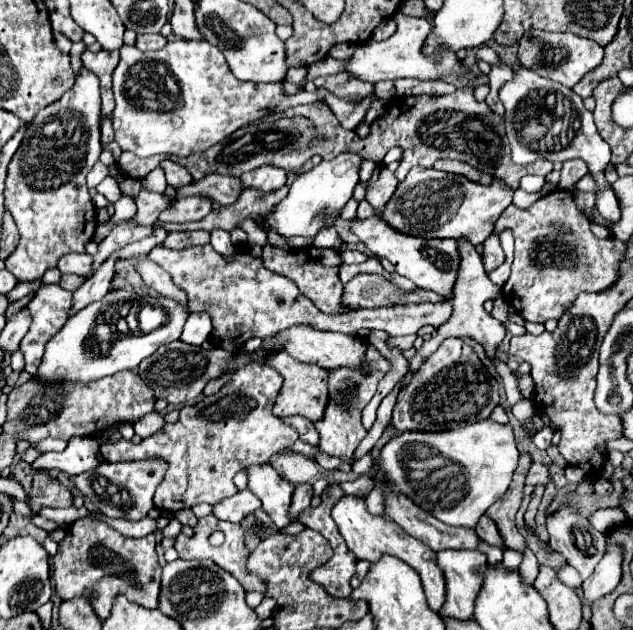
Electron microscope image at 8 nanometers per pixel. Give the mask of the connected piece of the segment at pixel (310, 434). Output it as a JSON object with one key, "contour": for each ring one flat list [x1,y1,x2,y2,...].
{"contour":[[293,415,293,417,279,417,281,423,289,423,289,427,293,427,297,433,299,433,299,439,305,441,305,443,311,443,311,445,317,445,319,443,319,435,313,427,313,423,301,415]]}

